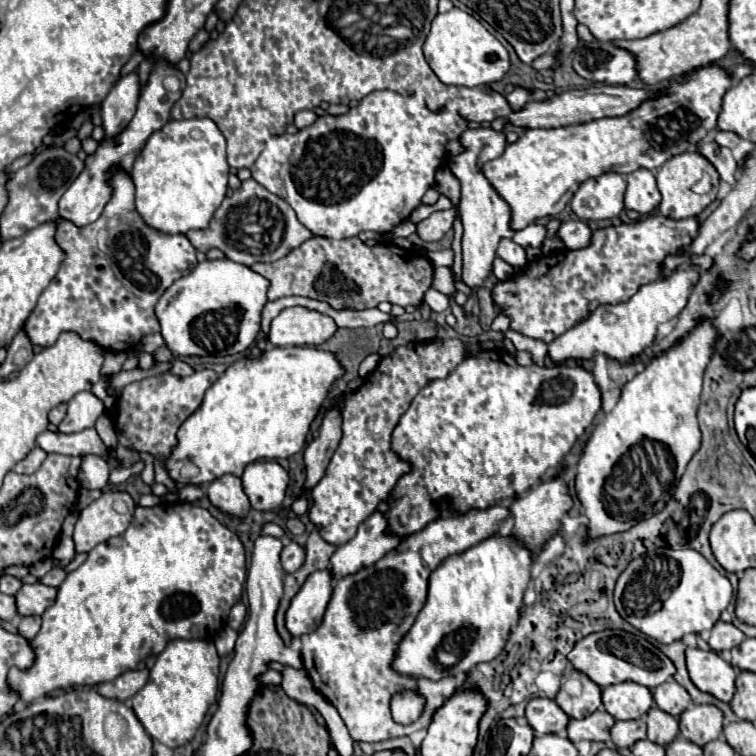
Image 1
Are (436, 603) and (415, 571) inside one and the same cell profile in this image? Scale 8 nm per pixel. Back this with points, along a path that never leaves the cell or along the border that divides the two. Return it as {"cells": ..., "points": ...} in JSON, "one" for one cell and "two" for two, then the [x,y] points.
{"cells":"two","points":[[427,595],[425,606],[419,611],[415,623],[413,623],[407,635],[399,643],[395,659],[391,663],[391,667],[398,673]]}

